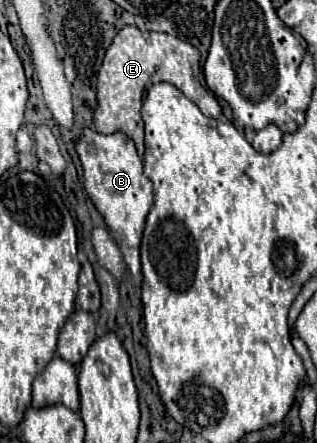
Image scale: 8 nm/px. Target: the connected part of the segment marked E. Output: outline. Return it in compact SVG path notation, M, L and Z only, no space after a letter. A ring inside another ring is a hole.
M123 27L111 47L105 53L103 65L97 75L97 109L93 115L95 129L103 135L109 133L125 133L135 141L139 157L143 157L143 119L141 119L141 103L143 93L159 81L173 83L179 91L183 91L199 109L203 115L219 117L221 107L215 99L215 95L207 89L201 75L201 53L191 43L185 43L173 35L167 33L143 33L137 27Z

